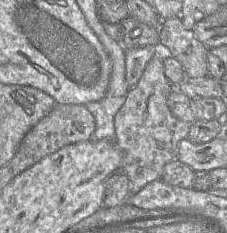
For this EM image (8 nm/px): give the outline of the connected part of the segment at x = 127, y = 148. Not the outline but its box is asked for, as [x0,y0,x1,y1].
[114,52,190,195]

